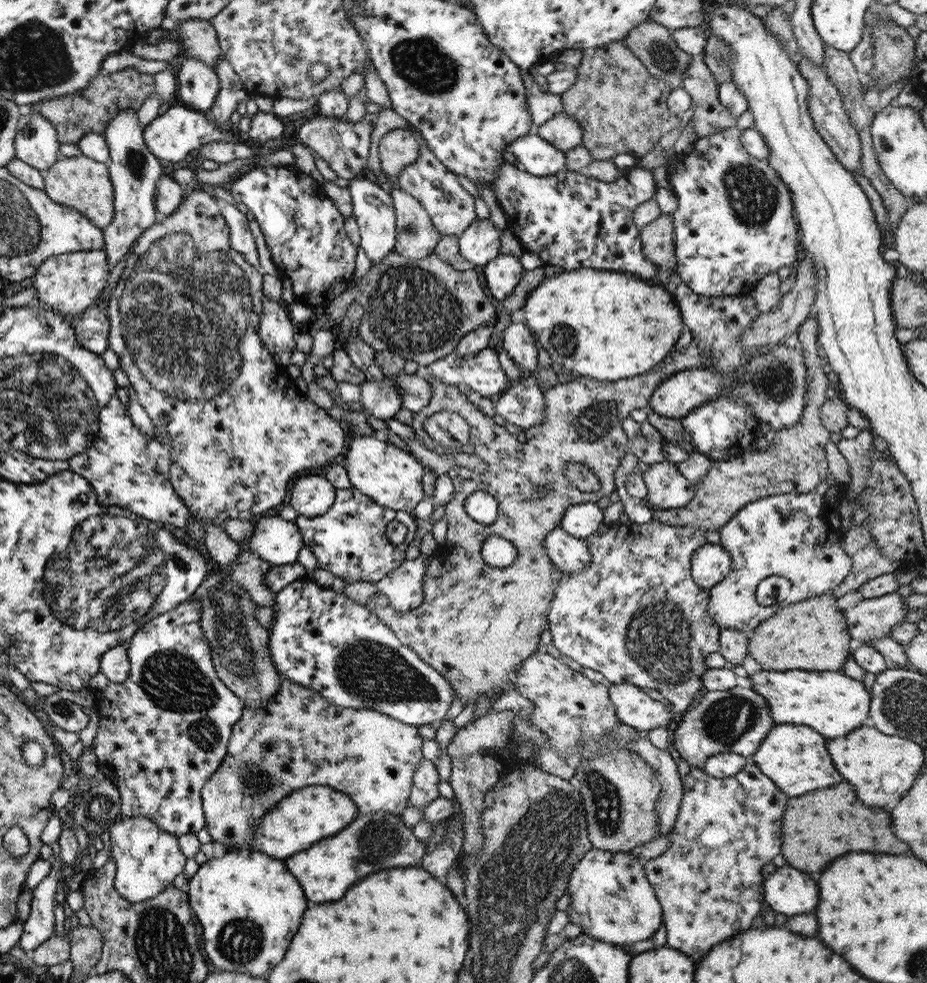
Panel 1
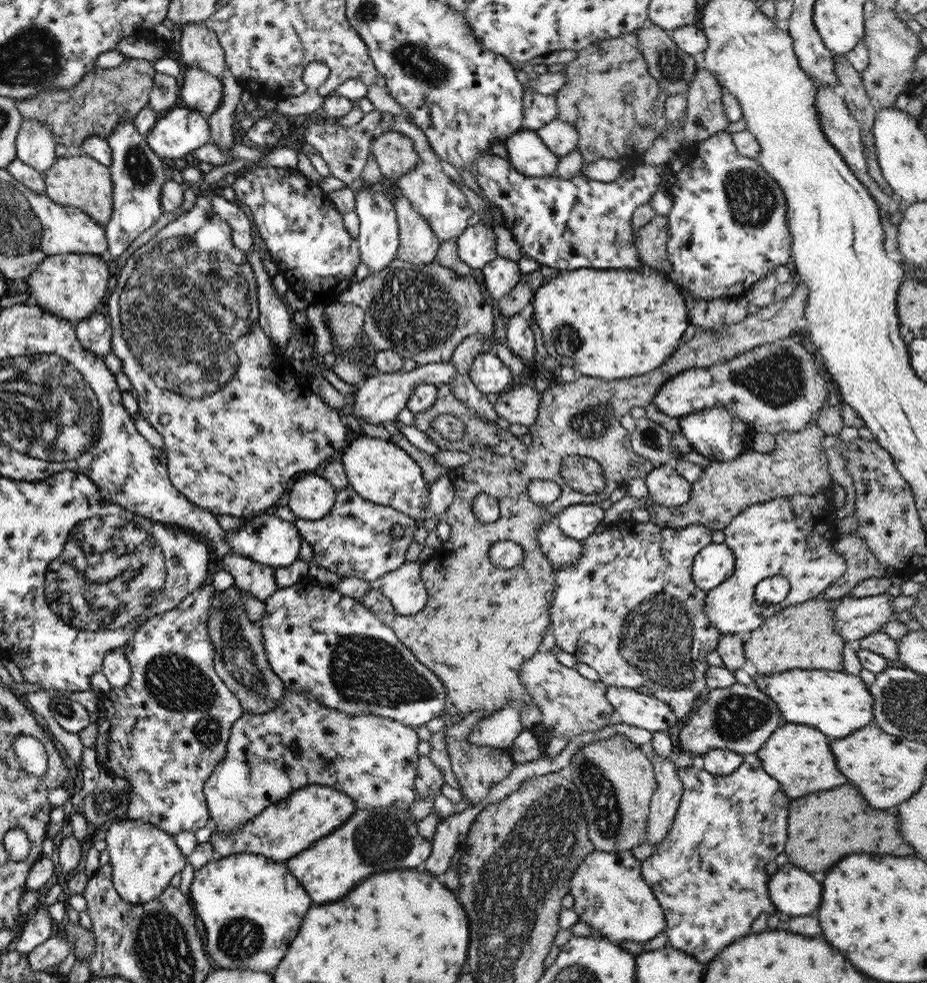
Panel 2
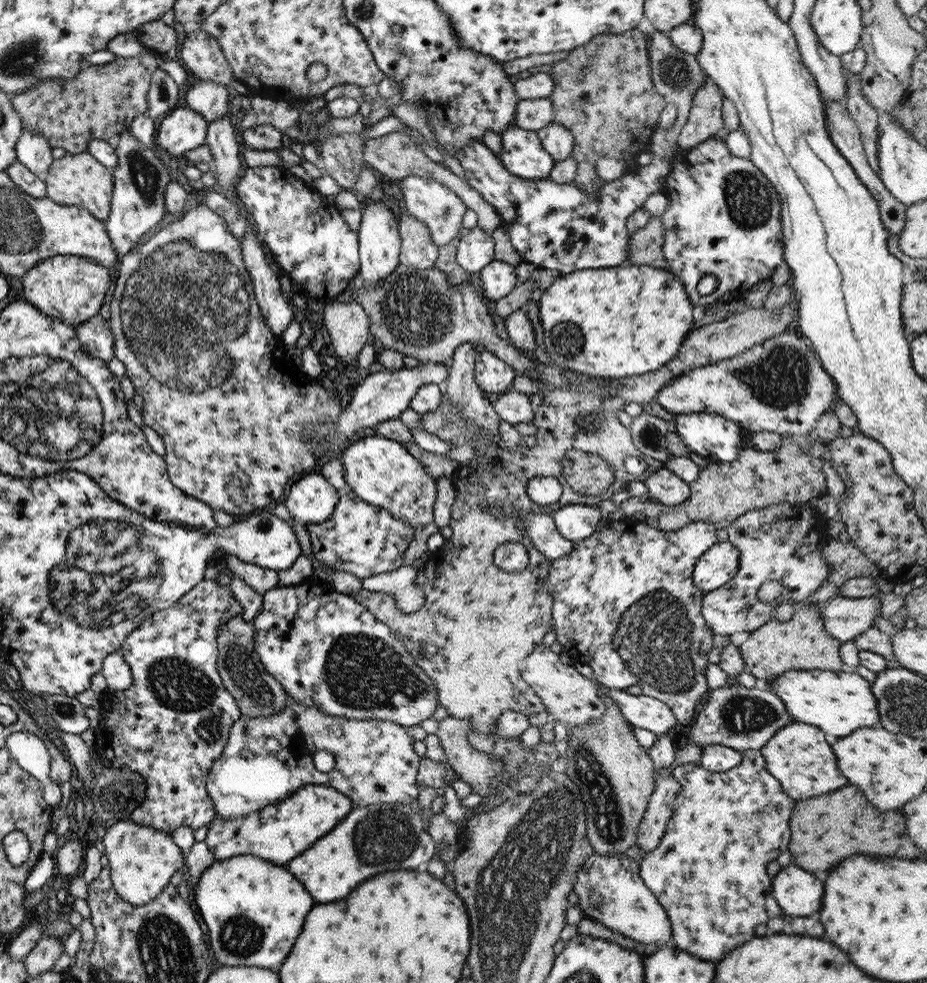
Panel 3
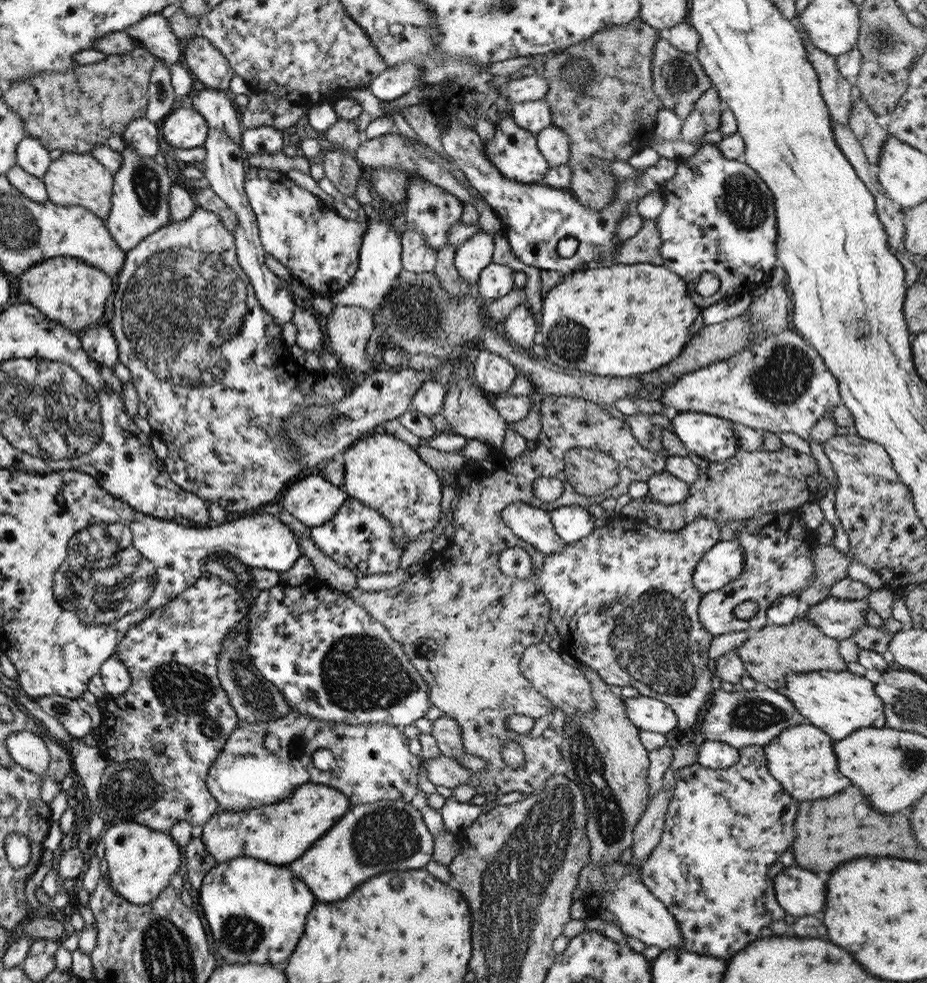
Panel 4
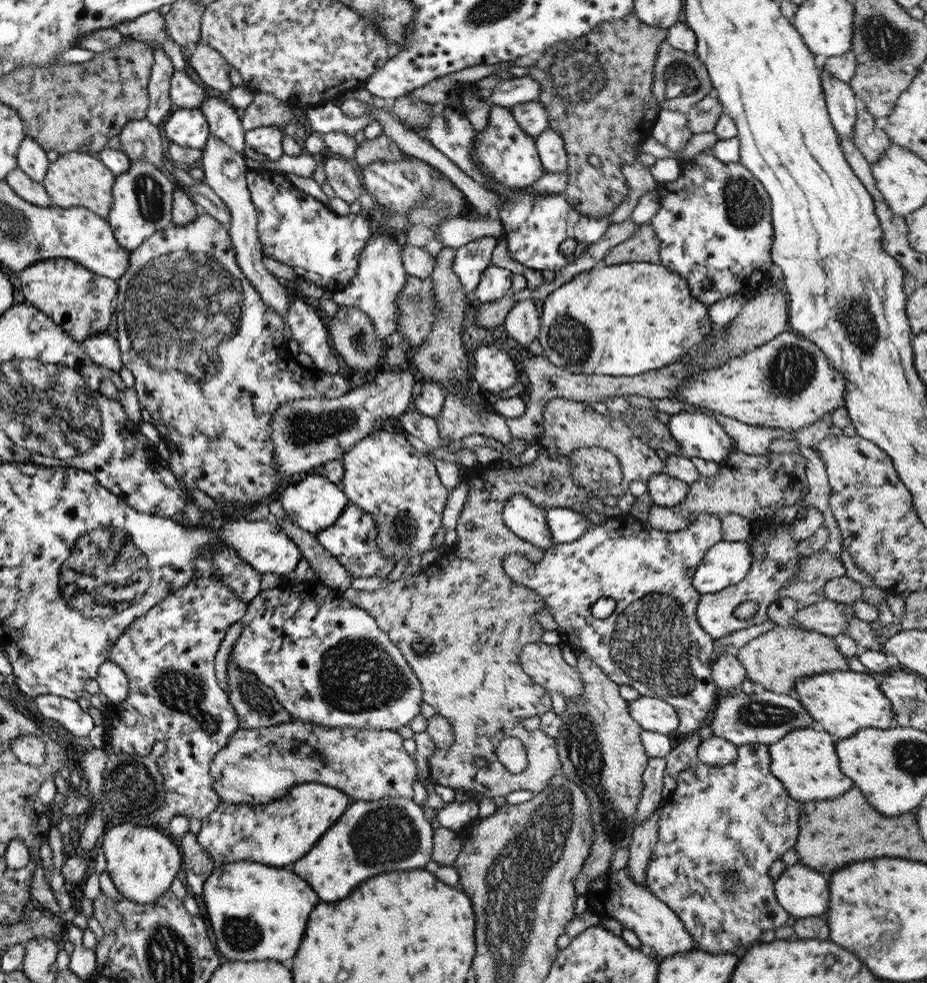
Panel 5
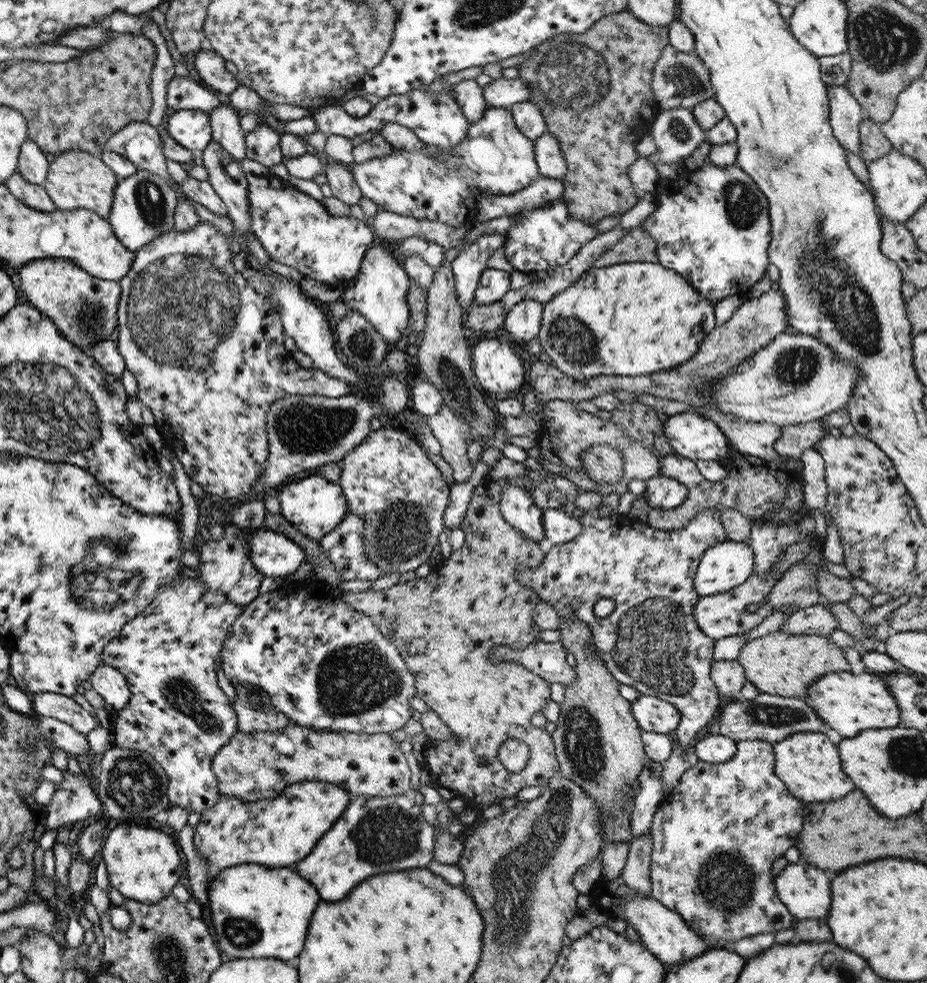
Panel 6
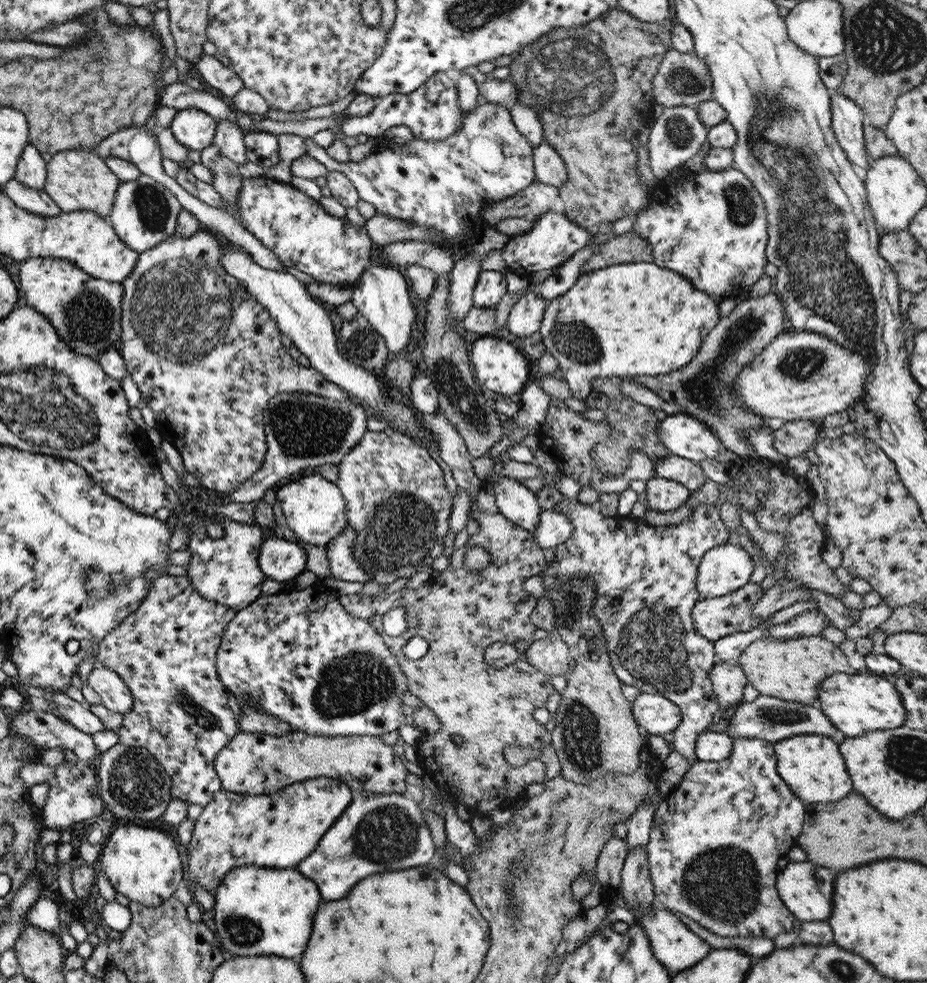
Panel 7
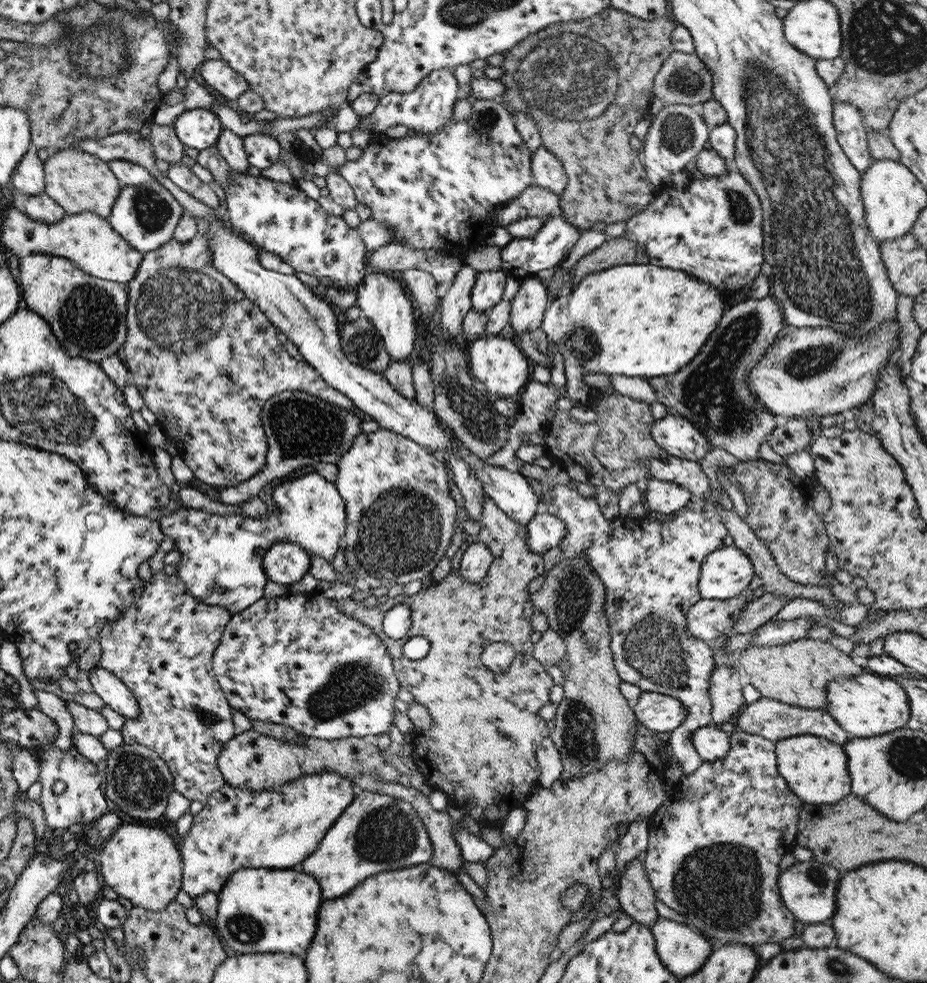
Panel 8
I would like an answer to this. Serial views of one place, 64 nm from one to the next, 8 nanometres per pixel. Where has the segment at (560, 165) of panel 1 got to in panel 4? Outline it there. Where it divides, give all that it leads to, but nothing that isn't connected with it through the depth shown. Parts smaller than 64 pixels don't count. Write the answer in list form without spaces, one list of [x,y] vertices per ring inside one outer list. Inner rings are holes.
[[[502,114],[495,124],[495,133],[491,141],[483,142],[486,157],[497,170],[513,182],[539,183],[549,166],[546,158],[539,152],[536,135],[519,128],[508,114]]]

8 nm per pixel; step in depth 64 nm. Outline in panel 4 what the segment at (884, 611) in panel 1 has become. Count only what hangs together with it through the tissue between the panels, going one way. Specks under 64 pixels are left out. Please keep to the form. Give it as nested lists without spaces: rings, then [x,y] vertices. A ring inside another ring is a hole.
[[[829,595],[817,604],[808,607],[807,617],[824,635],[836,641],[850,638],[856,628],[865,623],[865,610],[869,608],[866,599],[841,600]]]

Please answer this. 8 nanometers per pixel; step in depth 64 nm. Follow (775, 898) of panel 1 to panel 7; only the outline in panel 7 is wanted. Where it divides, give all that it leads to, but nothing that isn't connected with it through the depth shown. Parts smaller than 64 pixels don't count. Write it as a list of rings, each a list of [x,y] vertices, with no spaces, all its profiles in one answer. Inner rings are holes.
[[[788,862],[776,874],[776,891],[783,906],[801,921],[825,920],[831,912],[831,892],[833,880],[825,868],[819,868],[811,862]]]

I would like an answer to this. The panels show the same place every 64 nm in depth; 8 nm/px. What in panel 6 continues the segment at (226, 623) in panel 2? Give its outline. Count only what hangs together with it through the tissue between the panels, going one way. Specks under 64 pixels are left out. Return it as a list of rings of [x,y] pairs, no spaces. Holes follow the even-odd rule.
[[[251,685],[233,686],[235,699],[232,709],[236,712],[236,727],[239,732],[280,731],[291,721],[271,704],[269,695],[261,688]]]

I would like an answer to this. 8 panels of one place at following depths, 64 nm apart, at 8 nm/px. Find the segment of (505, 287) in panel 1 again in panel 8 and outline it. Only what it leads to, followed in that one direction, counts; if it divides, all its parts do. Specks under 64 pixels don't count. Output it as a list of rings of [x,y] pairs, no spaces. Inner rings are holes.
[[[483,271],[475,276],[469,294],[471,310],[489,312],[501,301],[507,276],[503,271]]]

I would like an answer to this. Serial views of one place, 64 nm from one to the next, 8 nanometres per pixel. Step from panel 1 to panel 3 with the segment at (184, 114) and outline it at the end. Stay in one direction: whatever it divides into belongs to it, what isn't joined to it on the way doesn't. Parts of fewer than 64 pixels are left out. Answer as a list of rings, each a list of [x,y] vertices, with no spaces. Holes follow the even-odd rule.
[[[187,106],[171,109],[156,123],[154,146],[159,146],[167,154],[183,156],[206,142],[208,122]]]

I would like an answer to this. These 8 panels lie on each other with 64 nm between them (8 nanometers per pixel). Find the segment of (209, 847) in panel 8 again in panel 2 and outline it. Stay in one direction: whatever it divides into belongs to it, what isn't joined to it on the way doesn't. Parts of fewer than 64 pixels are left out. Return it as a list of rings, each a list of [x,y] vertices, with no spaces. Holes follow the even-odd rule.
[[[306,785],[294,790],[283,801],[270,804],[259,815],[236,830],[219,832],[215,828],[208,842],[212,846],[212,852],[217,852],[221,857],[251,853],[281,862],[299,854],[319,838],[339,828],[355,812],[353,805],[353,801],[338,790],[322,785]]]

